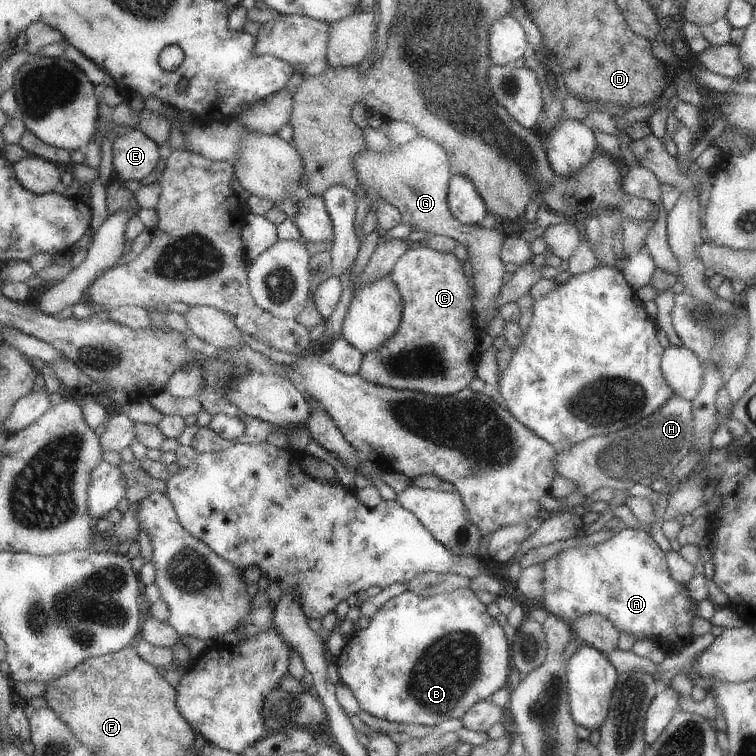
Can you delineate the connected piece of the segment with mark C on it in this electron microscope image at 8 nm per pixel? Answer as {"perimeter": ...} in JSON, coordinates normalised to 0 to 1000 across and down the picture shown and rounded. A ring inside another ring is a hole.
{"perimeter":[[[553,323],[545,327],[520,354],[517,360],[524,376],[533,386],[537,405],[533,415],[533,429],[526,442],[521,443],[501,464],[483,467],[475,495],[487,504],[529,516],[544,516],[577,524],[595,524],[619,512],[622,503],[630,497],[634,476],[631,455],[627,452],[630,434],[624,431],[624,381],[611,357],[611,349],[601,336]],[[616,423],[622,450],[606,447],[606,426]]]}

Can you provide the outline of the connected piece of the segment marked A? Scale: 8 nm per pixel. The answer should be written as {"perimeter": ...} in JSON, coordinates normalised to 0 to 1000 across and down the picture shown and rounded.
{"perimeter":[[[828,697],[815,704],[807,713],[788,722],[759,722],[741,730],[729,741],[716,745],[720,758],[718,804],[746,819],[751,825],[770,813],[796,813],[820,835],[839,839],[843,847],[857,844],[870,849],[881,862],[896,861],[910,847],[917,845],[914,825],[921,812],[914,810],[918,794],[910,786],[909,774],[889,765],[880,730],[870,724],[862,710],[849,700]]]}

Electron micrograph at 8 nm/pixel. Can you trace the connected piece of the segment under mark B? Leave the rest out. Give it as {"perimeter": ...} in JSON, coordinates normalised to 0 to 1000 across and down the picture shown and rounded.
{"perimeter":[[[604,778],[570,790],[562,790],[542,780],[534,782],[505,800],[491,817],[488,828],[474,837],[466,839],[460,848],[460,854],[455,857],[452,865],[444,873],[448,877],[452,902],[468,915],[479,939],[484,939],[500,950],[526,956],[562,958],[578,963],[587,952],[608,951],[624,934],[632,930],[632,926],[640,926],[651,915],[661,913],[669,905],[672,889],[675,889],[675,865],[672,865],[672,854],[669,854],[669,839],[667,839],[664,828],[651,817],[649,812],[643,810],[643,802],[635,796],[627,782],[620,778]]]}

